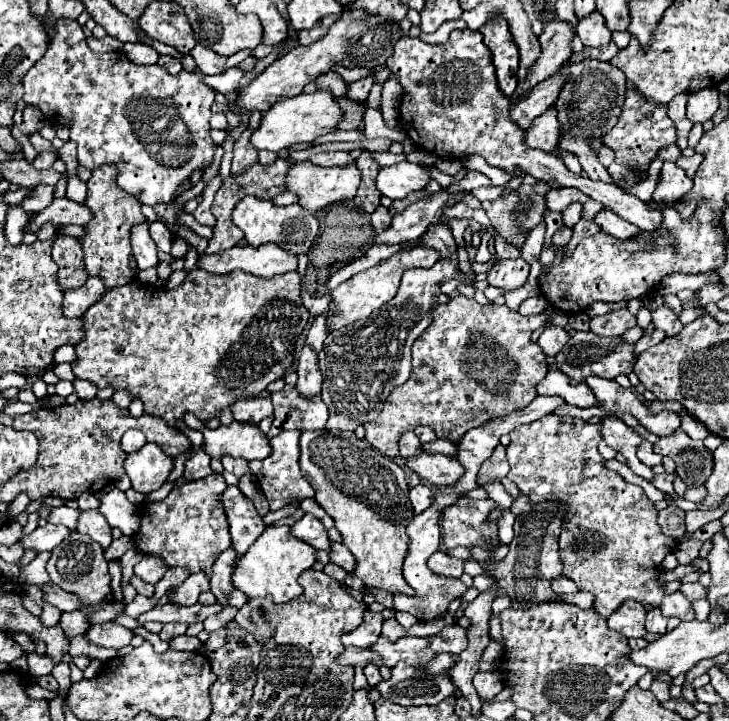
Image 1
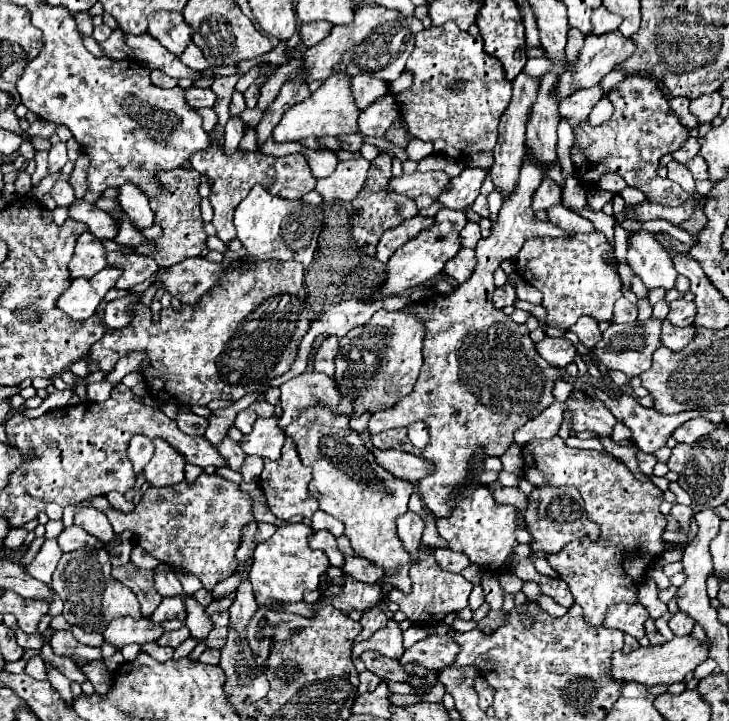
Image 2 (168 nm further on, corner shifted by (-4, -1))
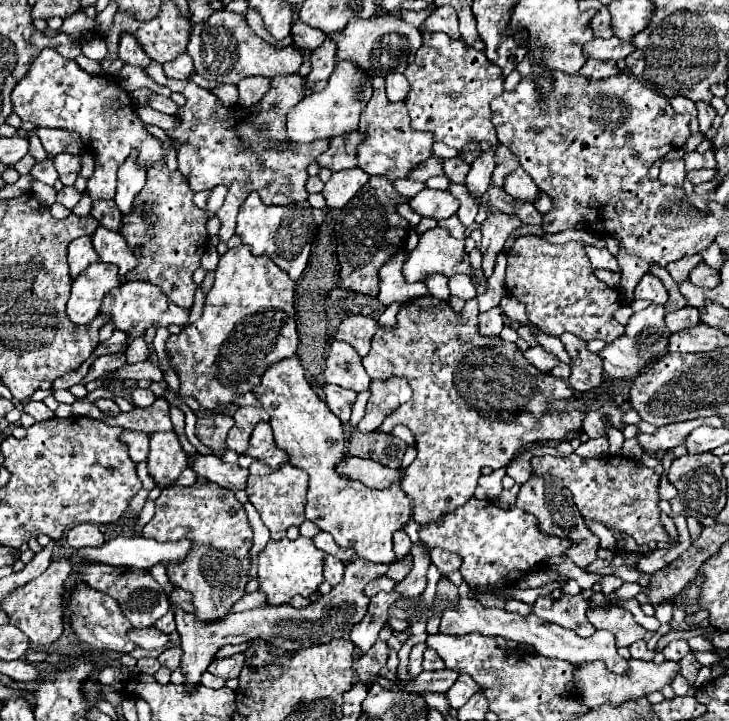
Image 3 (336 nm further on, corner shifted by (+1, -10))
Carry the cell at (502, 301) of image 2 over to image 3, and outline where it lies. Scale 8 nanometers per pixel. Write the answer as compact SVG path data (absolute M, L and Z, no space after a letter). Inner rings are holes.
M500 306L480 314L480 318L478 318L478 334L480 336L494 338L500 334L500 330L502 330L502 308Z

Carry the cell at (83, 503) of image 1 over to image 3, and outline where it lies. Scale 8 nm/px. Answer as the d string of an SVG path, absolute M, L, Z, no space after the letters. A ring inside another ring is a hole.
M212 482L164 488L156 498L156 514L144 526L142 534L158 542L174 542L180 538L190 538L194 542L186 562L182 562L182 566L170 566L168 578L174 586L192 594L196 622L210 624L226 618L232 604L246 594L244 588L248 584L250 570L248 552L252 548L252 528L248 526L244 506L236 500L232 490L220 488Z

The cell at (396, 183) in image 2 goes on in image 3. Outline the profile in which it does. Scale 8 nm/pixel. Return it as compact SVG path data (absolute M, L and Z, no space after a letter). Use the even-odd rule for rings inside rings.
M424 188L418 196L410 200L410 208L418 212L424 218L434 218L436 222L446 220L458 212L460 202L450 194L442 190L430 190Z

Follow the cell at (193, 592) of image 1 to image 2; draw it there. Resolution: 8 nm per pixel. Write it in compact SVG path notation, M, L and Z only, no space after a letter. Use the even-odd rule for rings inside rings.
M163 597L163 601L159 603L159 607L155 609L155 613L149 617L153 623L161 623L167 619L179 619L185 621L187 611L185 611L185 601L183 597Z

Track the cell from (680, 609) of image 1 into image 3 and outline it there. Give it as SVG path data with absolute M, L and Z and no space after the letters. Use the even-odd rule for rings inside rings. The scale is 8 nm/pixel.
M674 640L664 648L664 658L670 662L680 662L690 652L690 646L686 640Z

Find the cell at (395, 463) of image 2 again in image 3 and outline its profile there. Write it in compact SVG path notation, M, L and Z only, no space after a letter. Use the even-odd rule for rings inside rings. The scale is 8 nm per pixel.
M346 456L342 462L338 462L336 472L342 478L358 480L368 488L386 488L392 482L396 482L398 478L402 478L402 470L390 470L374 460L354 458L354 456L352 458Z

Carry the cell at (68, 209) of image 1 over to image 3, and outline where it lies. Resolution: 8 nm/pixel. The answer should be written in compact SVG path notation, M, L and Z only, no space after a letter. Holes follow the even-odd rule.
M98 226L92 236L92 242L100 256L100 262L116 264L120 268L120 276L124 276L126 272L138 266L136 256L130 252L130 248L126 246L126 240L118 232Z

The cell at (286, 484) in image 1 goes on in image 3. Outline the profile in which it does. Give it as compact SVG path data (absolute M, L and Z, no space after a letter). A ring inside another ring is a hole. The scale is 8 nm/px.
M256 460L250 466L250 478L248 478L248 500L258 510L262 522L270 530L272 540L282 540L286 536L286 530L290 526L300 526L304 518L304 506L306 506L306 490L308 490L308 474L292 464L282 464L278 470L272 470L268 464Z

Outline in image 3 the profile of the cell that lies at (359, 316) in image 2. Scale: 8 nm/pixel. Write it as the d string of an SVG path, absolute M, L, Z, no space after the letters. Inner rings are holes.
M348 316L340 328L336 338L350 342L360 356L366 356L370 352L370 340L372 334L378 330L378 322L370 316Z

